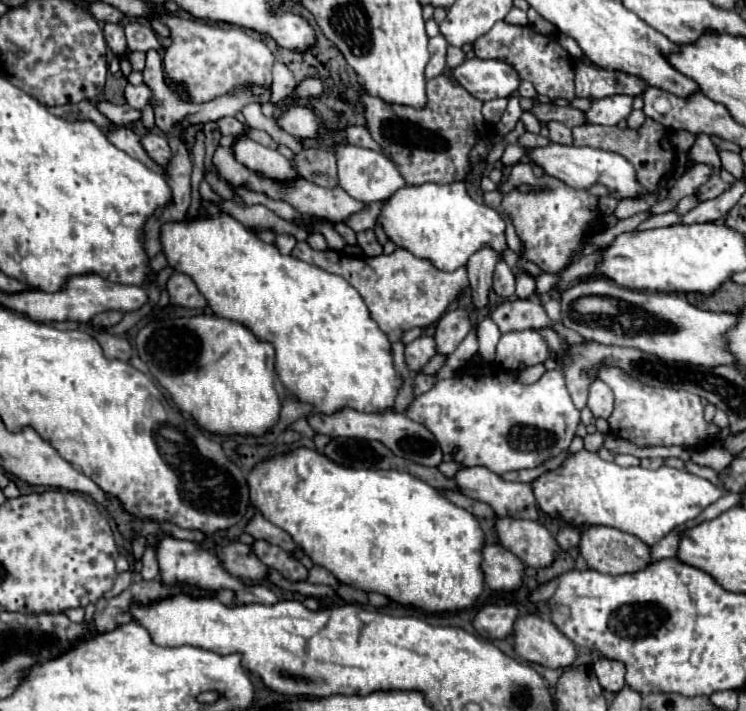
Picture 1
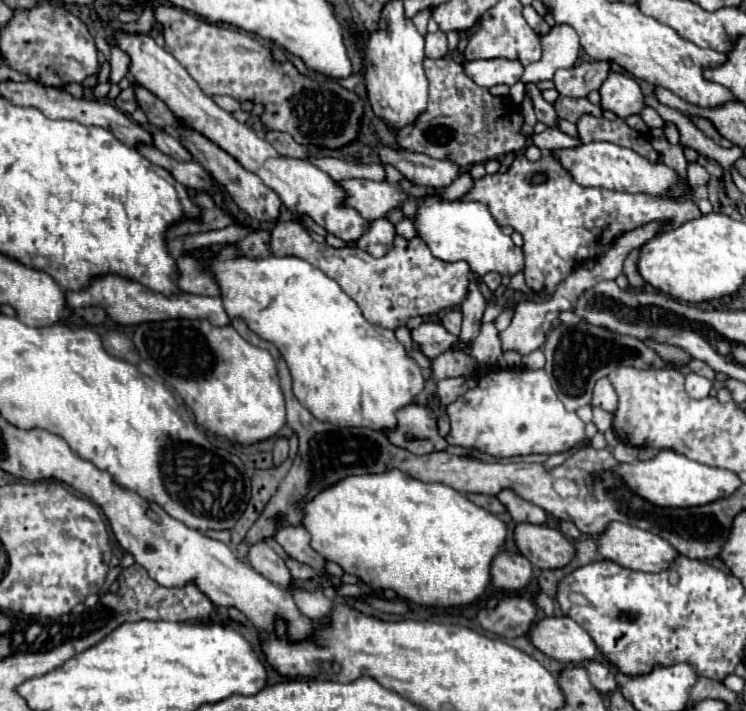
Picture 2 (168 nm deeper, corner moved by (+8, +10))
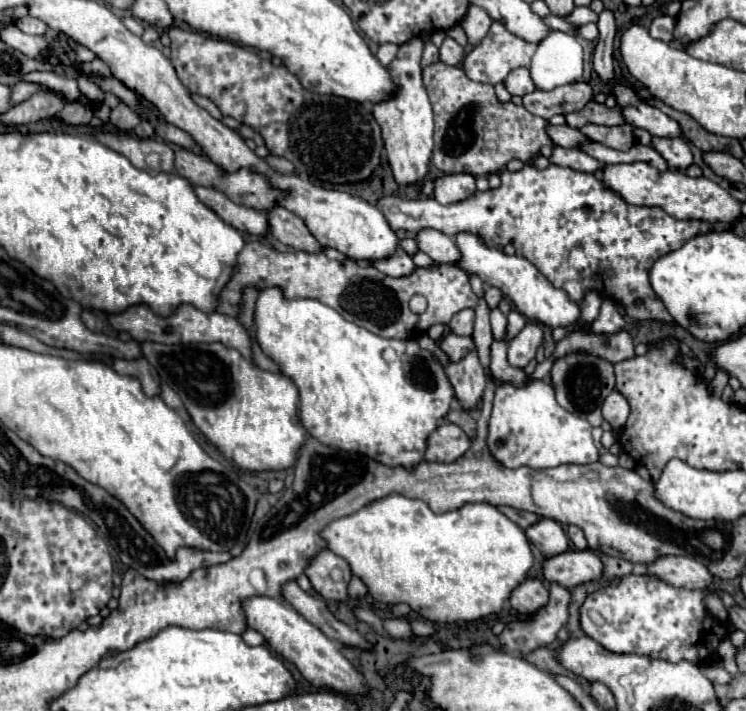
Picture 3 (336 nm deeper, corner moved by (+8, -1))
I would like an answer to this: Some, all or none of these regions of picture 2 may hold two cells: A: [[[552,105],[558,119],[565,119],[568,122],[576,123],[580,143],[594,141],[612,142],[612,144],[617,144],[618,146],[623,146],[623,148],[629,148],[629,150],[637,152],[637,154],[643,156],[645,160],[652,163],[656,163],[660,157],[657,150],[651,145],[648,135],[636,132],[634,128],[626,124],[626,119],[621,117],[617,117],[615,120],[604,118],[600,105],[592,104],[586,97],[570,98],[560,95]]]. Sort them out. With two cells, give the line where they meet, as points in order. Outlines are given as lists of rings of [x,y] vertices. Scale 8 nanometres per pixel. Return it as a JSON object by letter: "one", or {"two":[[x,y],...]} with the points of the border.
{"A":{"two":[[602,115],[583,114],[575,122]]}}

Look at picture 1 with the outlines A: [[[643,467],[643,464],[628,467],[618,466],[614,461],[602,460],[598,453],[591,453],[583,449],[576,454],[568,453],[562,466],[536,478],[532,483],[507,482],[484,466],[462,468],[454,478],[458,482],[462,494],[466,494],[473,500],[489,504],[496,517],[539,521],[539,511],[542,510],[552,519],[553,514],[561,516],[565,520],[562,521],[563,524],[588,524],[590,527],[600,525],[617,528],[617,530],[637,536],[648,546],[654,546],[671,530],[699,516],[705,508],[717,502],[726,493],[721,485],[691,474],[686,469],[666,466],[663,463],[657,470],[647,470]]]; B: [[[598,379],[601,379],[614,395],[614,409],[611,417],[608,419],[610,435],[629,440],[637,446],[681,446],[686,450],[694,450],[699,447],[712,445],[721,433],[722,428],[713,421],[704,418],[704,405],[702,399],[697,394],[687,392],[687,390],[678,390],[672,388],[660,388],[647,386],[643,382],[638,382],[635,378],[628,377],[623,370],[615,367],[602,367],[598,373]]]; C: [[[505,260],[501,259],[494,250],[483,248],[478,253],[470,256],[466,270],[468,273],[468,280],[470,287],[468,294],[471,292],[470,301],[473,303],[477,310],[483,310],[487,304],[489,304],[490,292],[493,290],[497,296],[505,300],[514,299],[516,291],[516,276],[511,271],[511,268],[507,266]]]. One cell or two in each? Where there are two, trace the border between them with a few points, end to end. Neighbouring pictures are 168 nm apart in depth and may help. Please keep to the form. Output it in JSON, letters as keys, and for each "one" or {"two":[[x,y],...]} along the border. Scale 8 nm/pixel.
{"A":{"two":[[532,483],[536,504],[540,509]]},"B":"one","C":{"two":[[500,258],[493,270],[491,278],[492,289]]}}

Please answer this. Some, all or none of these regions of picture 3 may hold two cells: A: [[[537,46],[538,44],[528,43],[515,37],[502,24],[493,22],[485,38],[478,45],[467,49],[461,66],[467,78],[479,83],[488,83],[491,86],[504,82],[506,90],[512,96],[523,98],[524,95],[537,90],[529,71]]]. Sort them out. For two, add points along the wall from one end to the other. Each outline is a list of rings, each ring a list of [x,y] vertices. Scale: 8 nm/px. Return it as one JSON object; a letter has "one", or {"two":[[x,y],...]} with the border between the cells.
{"A":{"two":[[528,68],[518,66],[504,79],[504,82]]}}

